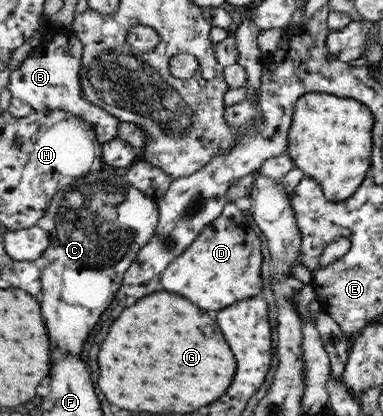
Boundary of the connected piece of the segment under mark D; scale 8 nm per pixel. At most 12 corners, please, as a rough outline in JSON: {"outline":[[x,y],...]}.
{"outline":[[234,201],[166,268],[206,310],[258,297],[258,234]]}

